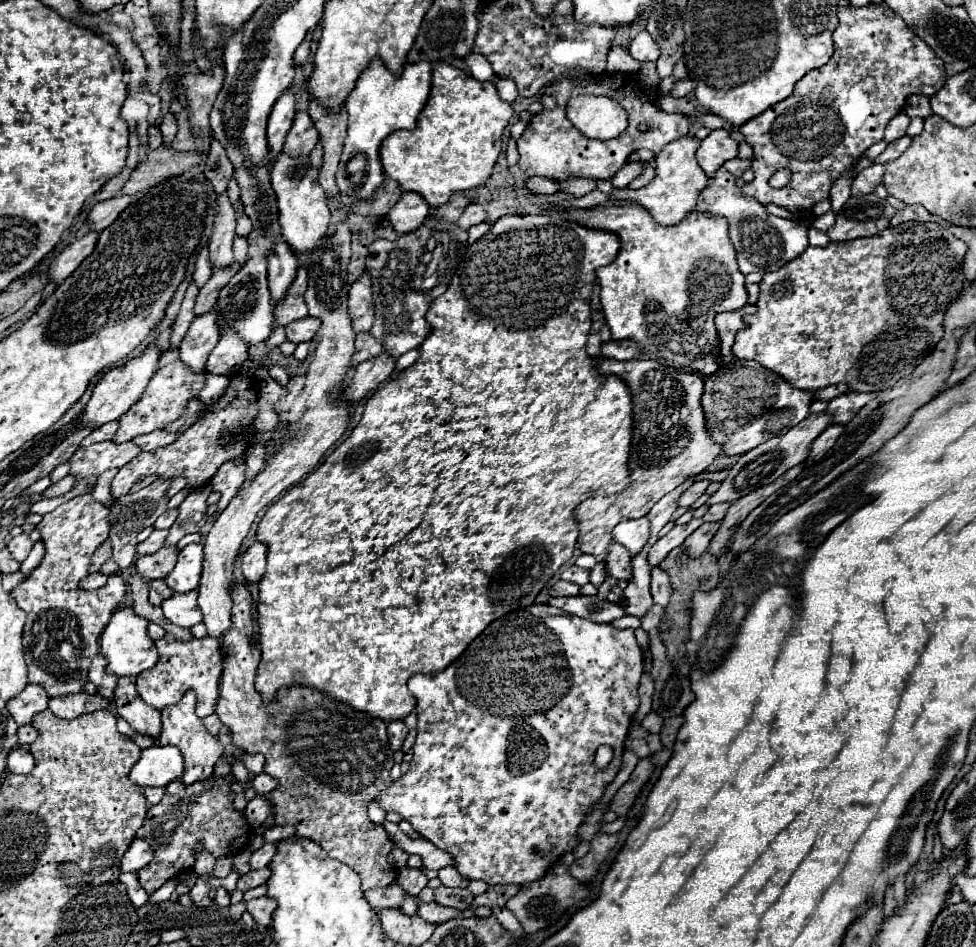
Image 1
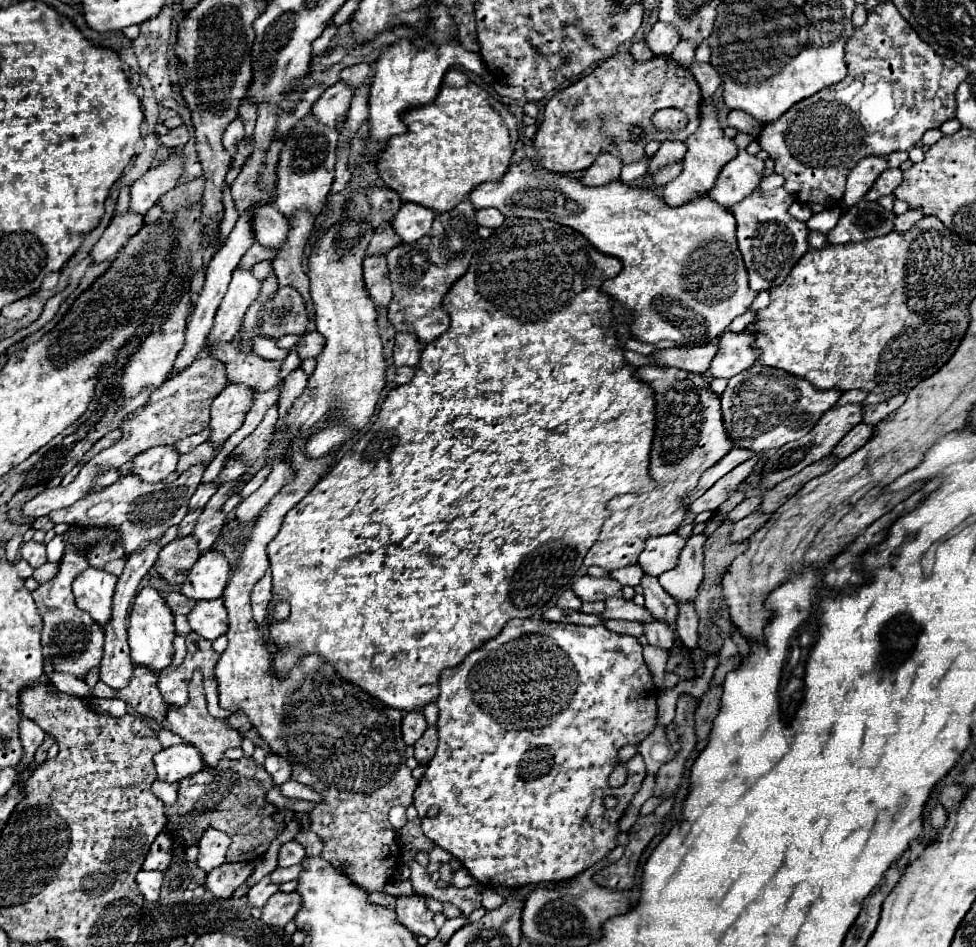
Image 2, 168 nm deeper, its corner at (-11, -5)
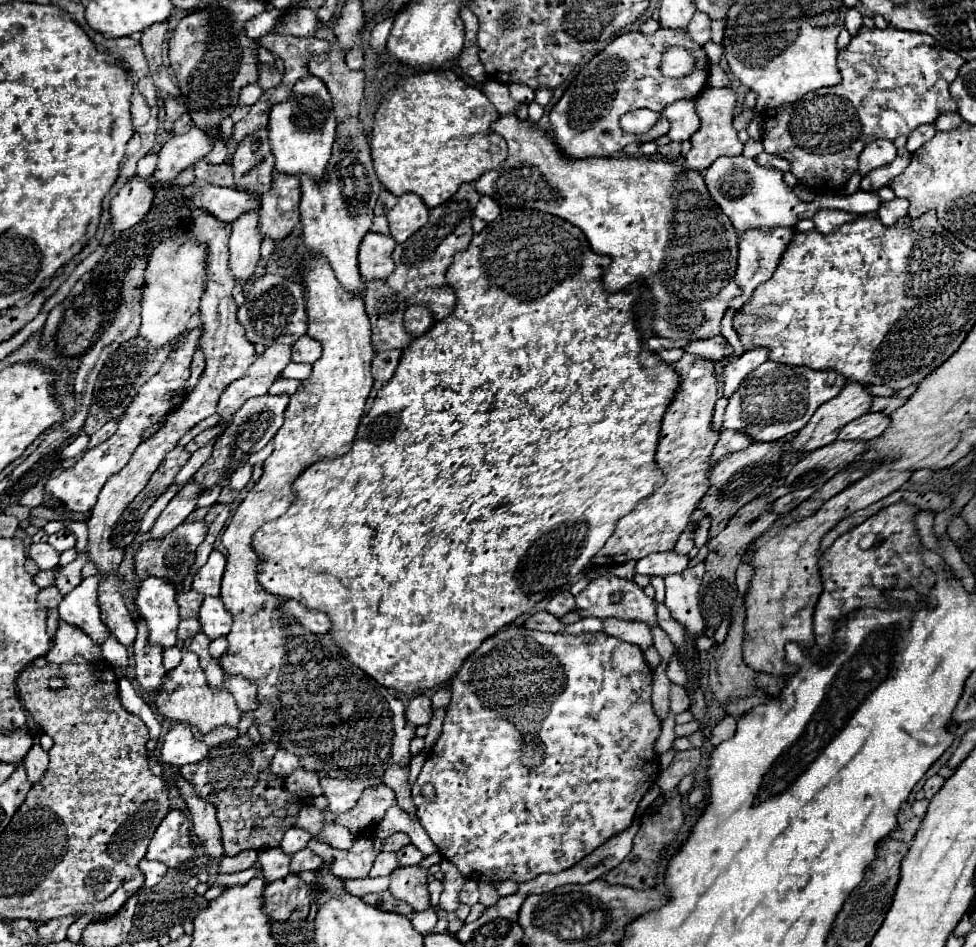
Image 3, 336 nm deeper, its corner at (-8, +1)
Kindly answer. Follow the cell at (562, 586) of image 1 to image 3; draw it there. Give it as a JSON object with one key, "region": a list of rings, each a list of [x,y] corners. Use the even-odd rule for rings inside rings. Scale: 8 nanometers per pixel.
{"region":[[[562,591],[546,605],[546,611],[552,613],[554,617],[562,617],[568,611],[572,611],[572,603],[574,603],[574,595],[570,591]]]}

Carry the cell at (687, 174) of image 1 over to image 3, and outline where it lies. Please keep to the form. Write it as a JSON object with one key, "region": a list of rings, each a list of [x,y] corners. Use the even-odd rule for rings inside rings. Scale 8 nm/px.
{"region":[[[710,87],[700,95],[696,107],[698,107],[698,115],[700,115],[702,123],[700,123],[700,129],[690,137],[692,149],[686,155],[686,167],[692,167],[692,169],[704,173],[722,155],[742,155],[742,141],[738,139],[738,133],[732,127],[736,93],[732,89]]]}

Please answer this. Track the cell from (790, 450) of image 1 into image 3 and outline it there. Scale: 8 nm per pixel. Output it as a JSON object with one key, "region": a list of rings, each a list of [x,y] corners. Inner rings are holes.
{"region":[[[850,381],[836,399],[830,399],[812,415],[808,427],[804,427],[790,445],[796,451],[814,451],[836,441],[844,425],[870,411],[872,399],[874,395],[862,383]]]}

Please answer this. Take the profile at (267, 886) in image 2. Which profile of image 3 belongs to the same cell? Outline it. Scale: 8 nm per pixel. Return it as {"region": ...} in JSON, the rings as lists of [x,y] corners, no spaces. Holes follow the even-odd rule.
{"region":[[[280,847],[258,851],[258,863],[260,863],[268,883],[282,879],[290,871],[290,861],[292,861],[292,855],[284,853]]]}

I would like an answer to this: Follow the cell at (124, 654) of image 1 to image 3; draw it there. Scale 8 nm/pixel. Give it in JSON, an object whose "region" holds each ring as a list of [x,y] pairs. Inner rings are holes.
{"region":[[[148,577],[138,589],[136,607],[150,631],[150,643],[160,643],[162,647],[176,645],[180,615],[174,583],[162,577]]]}

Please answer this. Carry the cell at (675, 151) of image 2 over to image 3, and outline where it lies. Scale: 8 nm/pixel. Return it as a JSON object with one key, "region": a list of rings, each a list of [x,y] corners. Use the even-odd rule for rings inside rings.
{"region":[[[698,97],[686,99],[686,101],[676,101],[668,109],[664,109],[664,115],[668,117],[668,121],[672,125],[668,131],[668,137],[672,141],[686,141],[686,139],[690,139],[692,133],[698,131],[700,117],[696,113],[696,101],[698,101]]]}

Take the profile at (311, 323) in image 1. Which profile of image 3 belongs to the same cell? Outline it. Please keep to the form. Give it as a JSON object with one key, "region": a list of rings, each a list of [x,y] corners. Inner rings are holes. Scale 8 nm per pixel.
{"region":[[[304,335],[304,339],[298,339],[292,345],[292,361],[294,363],[316,363],[322,355],[322,347],[320,343],[316,343],[314,339],[310,339],[308,335]]]}

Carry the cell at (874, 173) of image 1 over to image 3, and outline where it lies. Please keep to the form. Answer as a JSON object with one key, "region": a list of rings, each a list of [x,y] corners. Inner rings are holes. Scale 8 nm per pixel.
{"region":[[[896,157],[892,163],[884,165],[884,167],[878,167],[876,171],[864,175],[864,177],[862,177],[862,183],[860,183],[860,189],[862,189],[862,191],[878,191],[878,189],[884,187],[890,179],[898,177],[898,175],[910,165],[910,159],[912,159],[912,157]]]}

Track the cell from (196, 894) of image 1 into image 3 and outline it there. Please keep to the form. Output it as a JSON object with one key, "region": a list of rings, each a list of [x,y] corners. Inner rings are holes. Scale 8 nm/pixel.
{"region":[[[248,849],[248,851],[242,851],[234,857],[222,857],[220,865],[218,865],[218,873],[238,873],[238,871],[244,871],[248,867],[252,867],[256,863],[256,851],[254,849]]]}

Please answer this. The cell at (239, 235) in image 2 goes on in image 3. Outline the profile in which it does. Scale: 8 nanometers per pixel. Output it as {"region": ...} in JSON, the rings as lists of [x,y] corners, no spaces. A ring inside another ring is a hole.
{"region":[[[200,327],[186,333],[186,339],[180,343],[178,349],[174,349],[168,355],[168,359],[160,367],[160,371],[140,387],[138,395],[134,397],[134,401],[124,411],[124,415],[122,415],[122,419],[118,423],[118,431],[108,441],[96,445],[94,449],[88,449],[76,461],[76,465],[72,465],[70,469],[64,469],[58,477],[50,479],[46,483],[46,493],[48,495],[60,499],[70,511],[90,511],[96,505],[98,493],[102,491],[104,483],[108,481],[110,475],[118,473],[130,461],[136,447],[144,441],[144,433],[150,427],[164,421],[166,415],[172,413],[178,407],[178,403],[170,403],[170,393],[178,393],[178,391],[186,389],[186,379],[190,377],[190,361],[192,361],[192,355],[196,351],[198,337],[200,337]]]}

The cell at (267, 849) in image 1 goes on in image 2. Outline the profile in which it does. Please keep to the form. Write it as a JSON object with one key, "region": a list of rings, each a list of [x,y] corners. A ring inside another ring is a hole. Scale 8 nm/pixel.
{"region":[[[289,841],[281,845],[277,861],[279,861],[279,867],[291,867],[291,865],[297,865],[303,857],[305,857],[305,849],[297,841]]]}

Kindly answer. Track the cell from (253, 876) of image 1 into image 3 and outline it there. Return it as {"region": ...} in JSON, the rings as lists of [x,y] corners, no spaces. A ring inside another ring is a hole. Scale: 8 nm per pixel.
{"region":[[[304,849],[304,851],[298,851],[294,857],[292,857],[292,863],[290,863],[290,871],[294,873],[300,873],[300,871],[318,871],[320,867],[324,865],[324,861],[310,849]]]}

